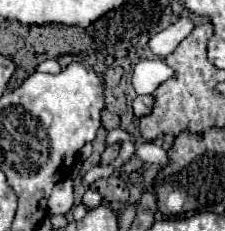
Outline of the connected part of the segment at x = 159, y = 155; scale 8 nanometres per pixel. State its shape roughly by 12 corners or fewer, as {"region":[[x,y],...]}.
{"region":[[141,142],[135,154],[143,162],[167,164],[167,152],[155,142]]}

